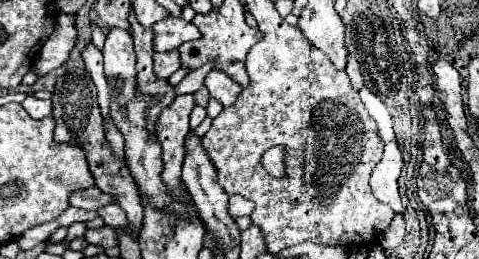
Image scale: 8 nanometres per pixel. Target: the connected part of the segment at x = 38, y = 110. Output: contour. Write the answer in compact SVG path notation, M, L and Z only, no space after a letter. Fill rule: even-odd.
M30 95L22 101L22 107L28 111L28 115L32 119L44 119L52 113L52 101L40 101L40 99L34 99Z

